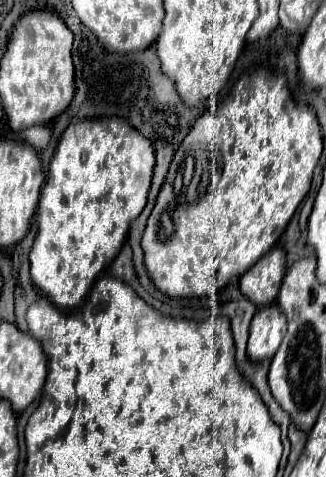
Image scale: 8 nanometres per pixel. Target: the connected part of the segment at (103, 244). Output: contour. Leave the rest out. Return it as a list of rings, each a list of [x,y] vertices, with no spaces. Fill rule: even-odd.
[[[84,119],[72,121],[50,161],[48,179],[42,187],[38,205],[38,235],[30,251],[32,283],[60,309],[78,307],[90,291],[96,275],[114,261],[124,245],[130,223],[142,213],[152,183],[154,149],[128,121],[122,119]]]

